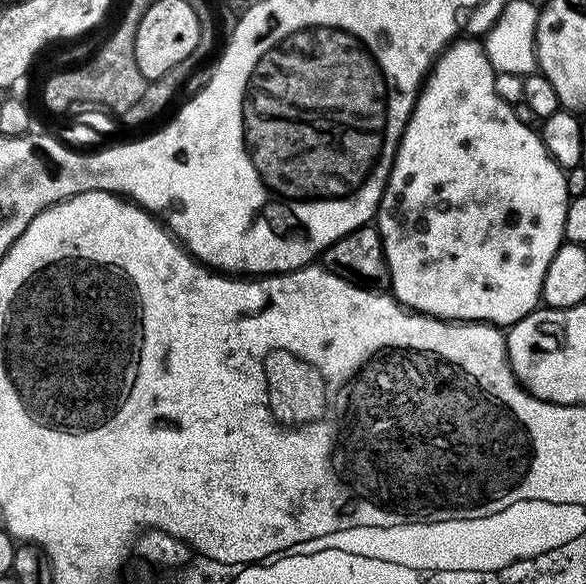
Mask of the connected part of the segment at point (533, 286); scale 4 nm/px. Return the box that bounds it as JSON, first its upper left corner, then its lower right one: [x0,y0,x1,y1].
[383,37,569,329]

